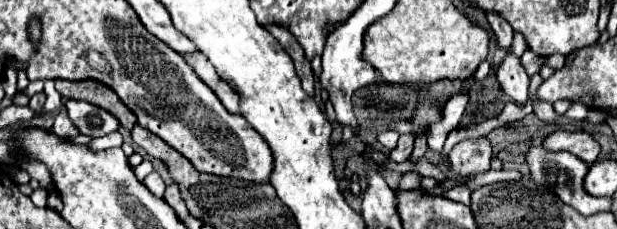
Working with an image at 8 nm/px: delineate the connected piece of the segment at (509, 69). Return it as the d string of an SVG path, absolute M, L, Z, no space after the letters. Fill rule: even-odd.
M506 49L506 57L500 63L498 71L498 81L502 85L502 91L518 103L526 103L528 99L528 85L530 85L530 77L524 71L524 65L520 61L520 57L516 57L512 53L512 49Z

